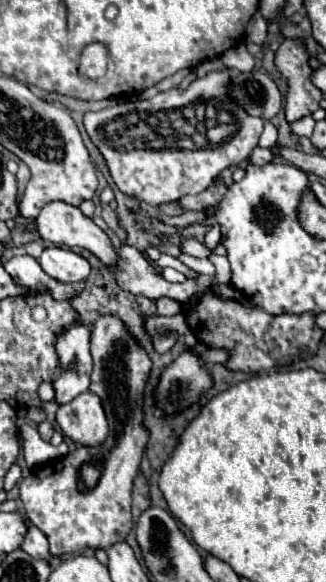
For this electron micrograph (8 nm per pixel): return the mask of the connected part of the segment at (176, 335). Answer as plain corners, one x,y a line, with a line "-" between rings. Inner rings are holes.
179,312
175,316
159,316
159,314
145,314
143,328
151,336
155,352
163,354
169,352
177,342
183,342
185,334
191,332
187,324
187,314

